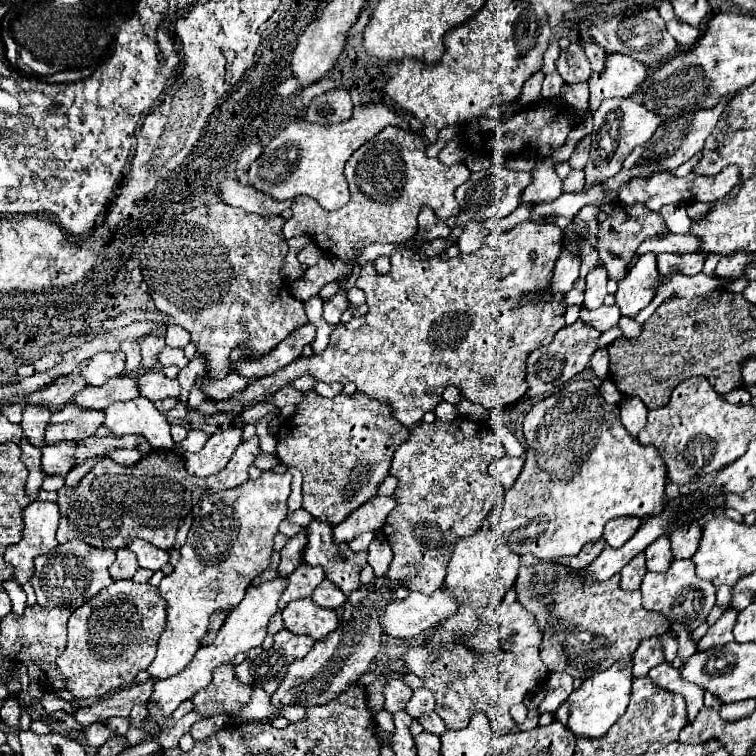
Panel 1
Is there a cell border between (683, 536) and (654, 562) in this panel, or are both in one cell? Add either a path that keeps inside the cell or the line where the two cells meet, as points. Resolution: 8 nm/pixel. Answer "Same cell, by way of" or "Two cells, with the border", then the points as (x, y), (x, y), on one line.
Two cells, with the border (667, 534), (668, 539), (670, 540), (671, 554), (673, 555), (673, 560)

